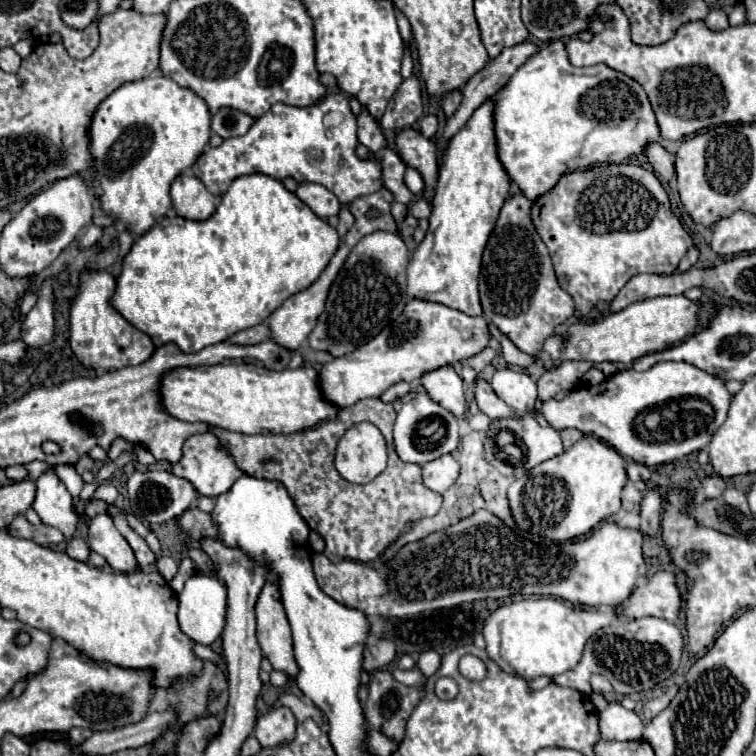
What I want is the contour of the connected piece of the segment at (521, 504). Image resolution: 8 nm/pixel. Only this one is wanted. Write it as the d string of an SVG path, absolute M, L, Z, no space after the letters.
M583 436L563 454L517 478L507 490L507 500L519 530L533 530L545 540L565 542L587 534L601 520L615 514L621 508L621 490L625 484L625 460L601 440Z

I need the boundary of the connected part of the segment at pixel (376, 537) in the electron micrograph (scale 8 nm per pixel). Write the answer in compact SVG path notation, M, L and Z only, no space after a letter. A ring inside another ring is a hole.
M368 398L343 408L335 420L327 420L327 424L321 424L319 428L295 432L291 436L245 436L223 428L213 428L213 434L219 440L219 446L223 446L233 456L235 464L245 474L253 478L279 480L285 484L303 520L311 530L319 532L325 538L327 548L323 554L331 562L373 562L401 536L407 524L435 516L435 512L439 512L443 504L443 496L423 484L421 466L405 464L403 460L399 460L391 436L395 420L396 411L391 404L385 404L379 398ZM359 422L371 422L387 438L387 468L367 484L347 482L343 476L339 476L333 464L337 442L351 426Z

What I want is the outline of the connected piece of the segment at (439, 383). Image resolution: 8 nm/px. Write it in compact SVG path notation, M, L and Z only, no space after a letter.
M451 366L439 368L435 372L427 372L427 376L421 378L421 384L433 402L447 408L457 420L465 420L467 416L465 390L463 390L461 378Z

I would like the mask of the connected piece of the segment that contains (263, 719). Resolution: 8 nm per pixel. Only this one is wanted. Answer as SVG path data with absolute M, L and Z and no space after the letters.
M279 706L257 718L253 734L263 748L277 748L295 738L295 728L297 720L293 720L293 712L285 706Z

